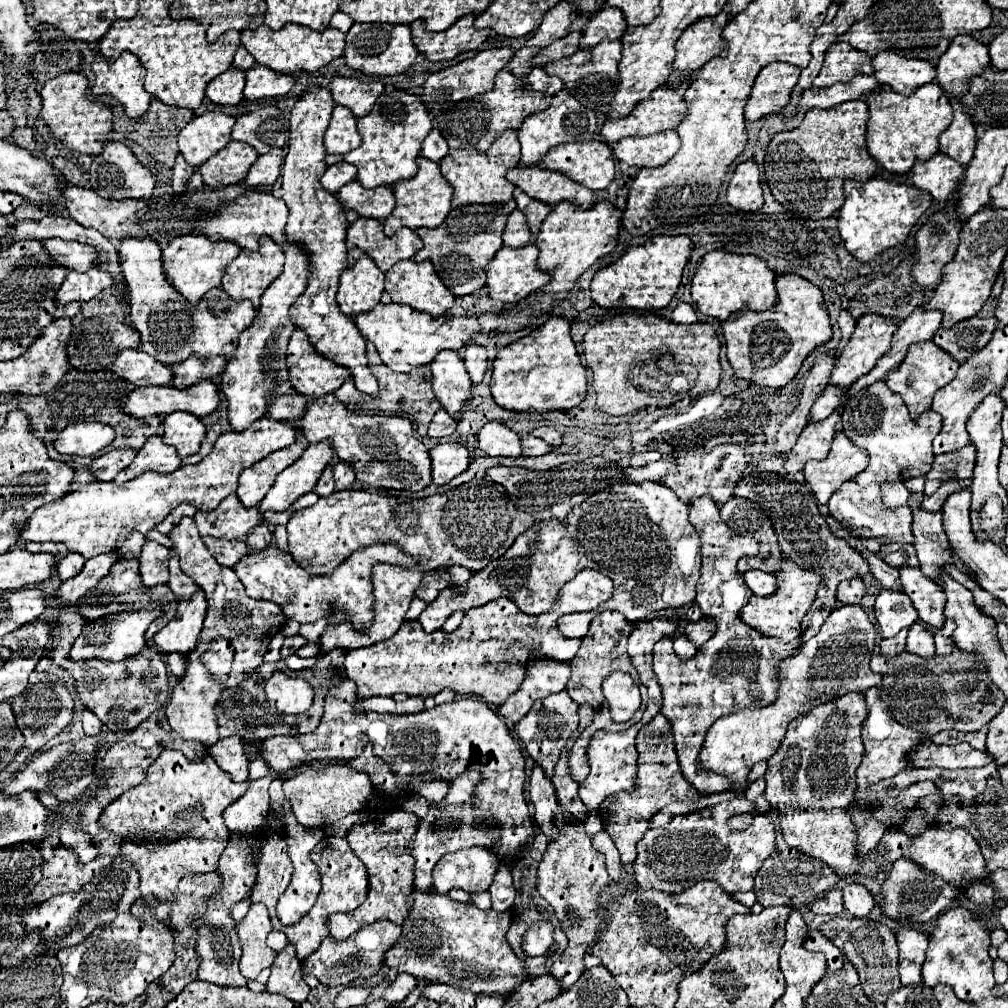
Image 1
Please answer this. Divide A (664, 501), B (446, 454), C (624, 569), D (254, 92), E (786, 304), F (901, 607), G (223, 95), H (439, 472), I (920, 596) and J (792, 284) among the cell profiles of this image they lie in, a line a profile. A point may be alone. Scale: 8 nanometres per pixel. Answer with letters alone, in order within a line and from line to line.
A C
B H
D
E J
F
G
I

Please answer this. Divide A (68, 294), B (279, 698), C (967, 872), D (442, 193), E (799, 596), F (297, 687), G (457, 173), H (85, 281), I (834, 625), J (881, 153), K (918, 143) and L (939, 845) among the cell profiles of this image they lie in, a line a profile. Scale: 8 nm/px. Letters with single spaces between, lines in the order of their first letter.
A H
B F
C L
D
E
G
I
J K

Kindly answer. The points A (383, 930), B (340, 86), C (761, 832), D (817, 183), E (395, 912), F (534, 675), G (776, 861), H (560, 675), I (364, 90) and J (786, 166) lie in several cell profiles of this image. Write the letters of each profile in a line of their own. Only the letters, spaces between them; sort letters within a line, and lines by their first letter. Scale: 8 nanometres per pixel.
A
B I
C
D J
E
F H
G

